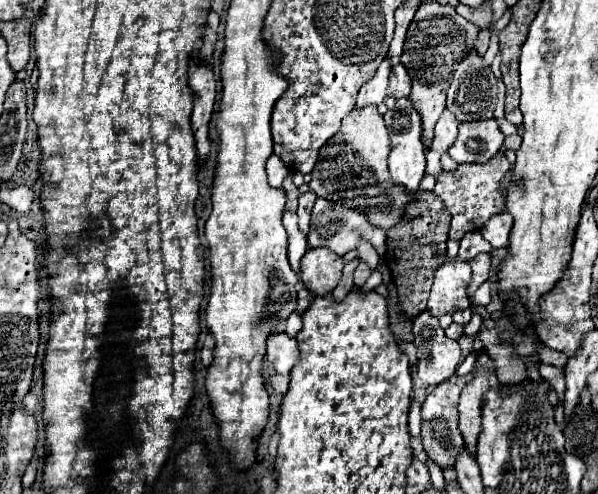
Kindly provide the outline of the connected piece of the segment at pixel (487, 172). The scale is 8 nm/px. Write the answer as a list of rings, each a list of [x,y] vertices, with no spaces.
[[[497,153],[485,163],[463,163],[455,171],[437,175],[435,193],[443,199],[443,203],[447,205],[447,209],[453,217],[449,239],[447,239],[447,257],[457,257],[459,241],[465,233],[479,231],[479,227],[483,227],[483,223],[491,215],[505,211],[505,197],[501,193],[501,179],[505,177],[505,173],[511,167],[513,165],[507,161],[507,157],[503,153]]]

